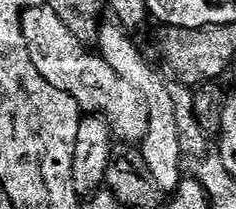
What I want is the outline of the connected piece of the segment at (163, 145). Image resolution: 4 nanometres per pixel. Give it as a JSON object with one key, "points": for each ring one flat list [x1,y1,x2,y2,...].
{"points":[[106,22,102,26,95,40,95,47,98,47,96,50,101,58,111,65,111,69,119,73,119,77,123,77,125,81,131,81,131,85,135,85,139,93,143,93,147,101,149,120,147,121,147,133,139,144,139,150,141,156,147,161,147,169,151,169,151,174,155,177,155,181,159,181,162,191,176,192,183,178,181,130,177,120,178,100,173,100,173,95,169,92,168,85,161,80,160,73,141,56,140,49,129,40,130,32,124,26,113,23]]}

